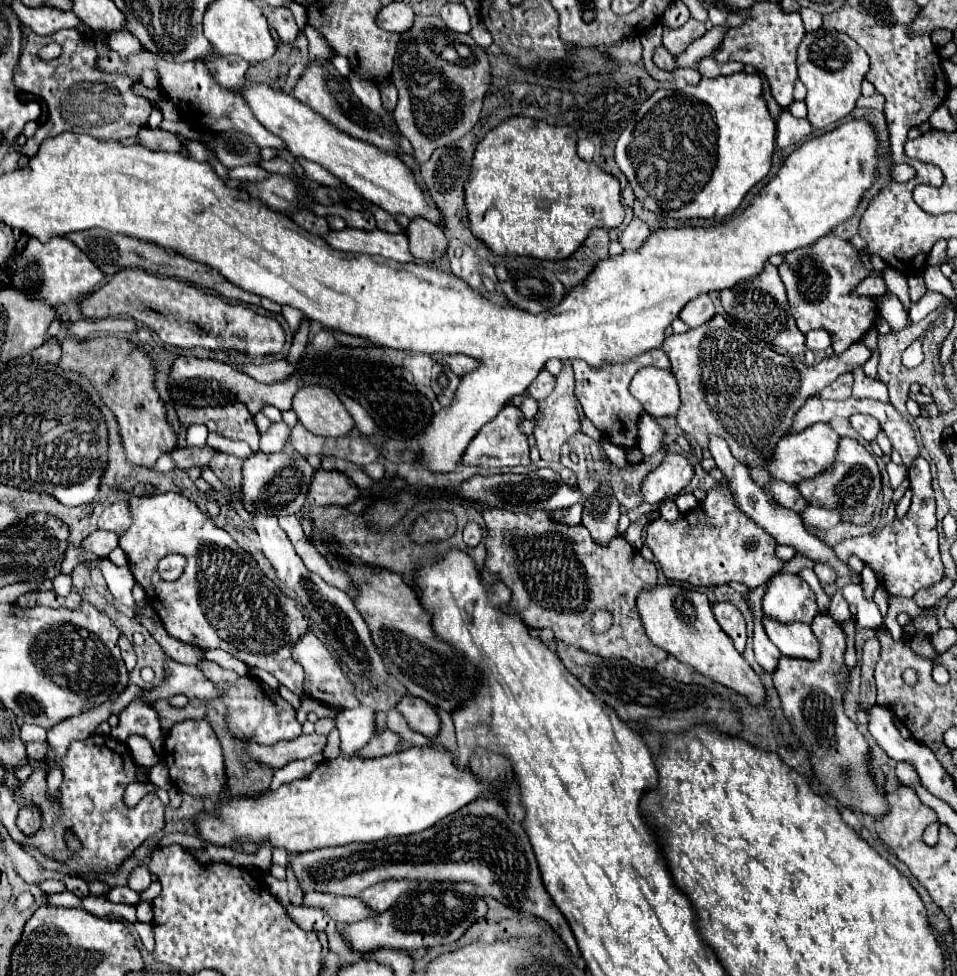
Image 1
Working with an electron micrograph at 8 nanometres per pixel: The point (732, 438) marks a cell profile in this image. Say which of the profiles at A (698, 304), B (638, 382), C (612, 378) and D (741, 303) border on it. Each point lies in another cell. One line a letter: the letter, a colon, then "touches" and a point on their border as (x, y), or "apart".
A: touches (704, 323)
B: touches (679, 390)
C: touches (667, 357)
D: touches (761, 344)

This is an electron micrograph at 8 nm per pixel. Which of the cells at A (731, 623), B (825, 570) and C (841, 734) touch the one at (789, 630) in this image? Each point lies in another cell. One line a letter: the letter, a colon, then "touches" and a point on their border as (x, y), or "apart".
A: apart
B: apart
C: touches (807, 658)

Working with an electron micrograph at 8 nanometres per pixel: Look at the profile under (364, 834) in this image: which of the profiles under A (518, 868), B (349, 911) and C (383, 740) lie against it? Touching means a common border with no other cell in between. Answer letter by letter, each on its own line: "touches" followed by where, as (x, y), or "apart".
A: touches (395, 837)
B: apart
C: touches (379, 756)

